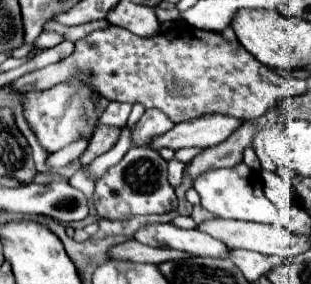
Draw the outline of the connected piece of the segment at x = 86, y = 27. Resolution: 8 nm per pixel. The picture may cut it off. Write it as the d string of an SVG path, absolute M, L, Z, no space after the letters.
M103 20L103 22L89 22L89 24L81 24L81 26L69 28L69 26L63 26L63 24L59 24L59 22L51 22L49 26L45 26L45 30L55 30L55 32L59 32L59 34L63 34L67 40L77 42L77 40L81 40L83 36L87 36L89 32L93 32L93 30L97 30L97 28L105 28L105 26L111 26L111 24L109 24L107 20Z

